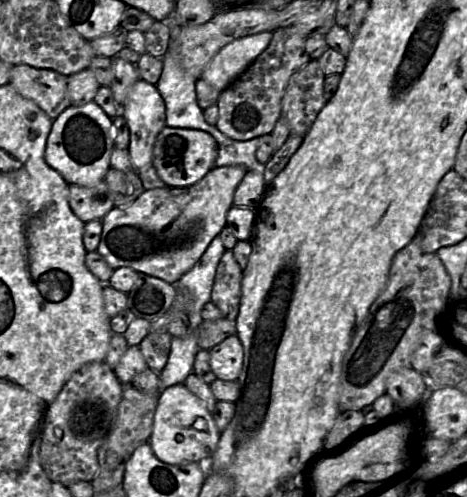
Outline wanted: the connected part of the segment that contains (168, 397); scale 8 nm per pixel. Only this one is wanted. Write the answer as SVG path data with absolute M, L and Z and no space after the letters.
M183 383L161 389L149 439L150 446L160 461L169 464L198 462L207 467L208 474L212 472L211 457L217 448L220 433L204 403Z

